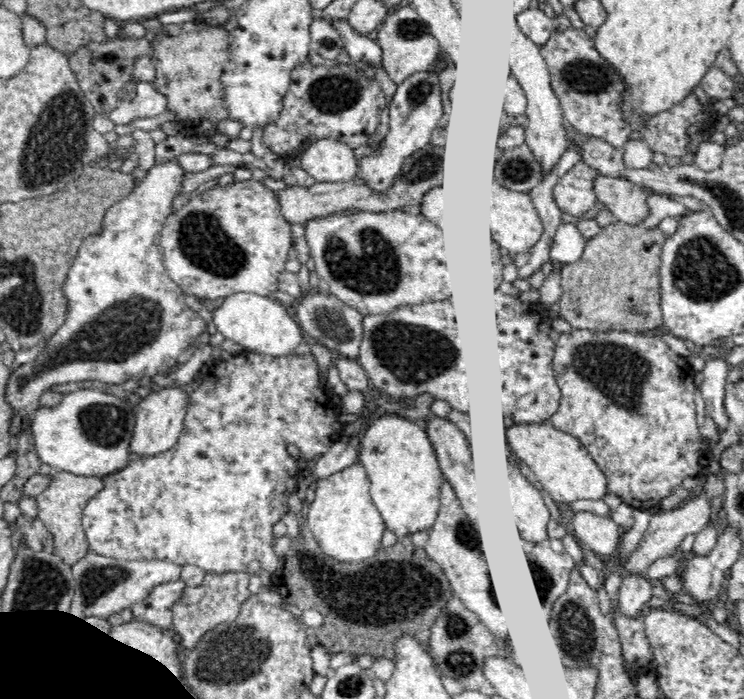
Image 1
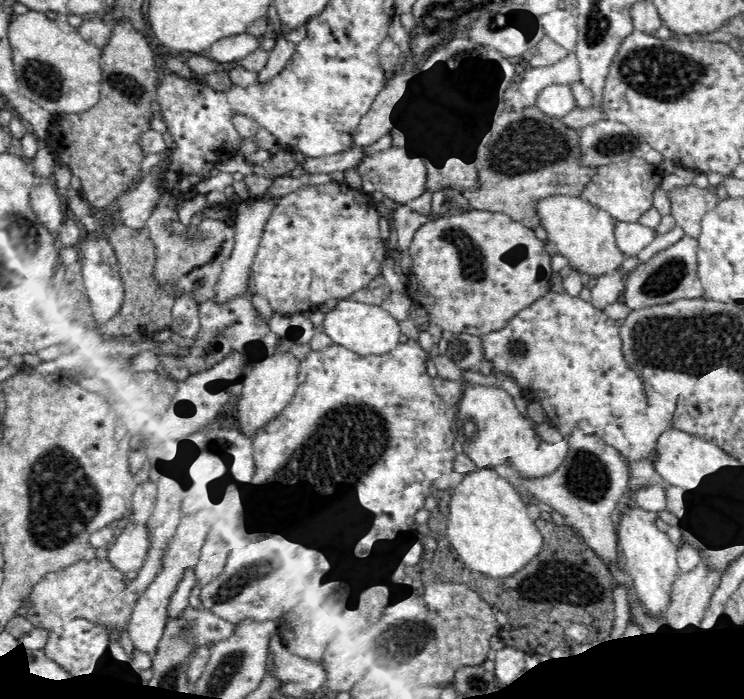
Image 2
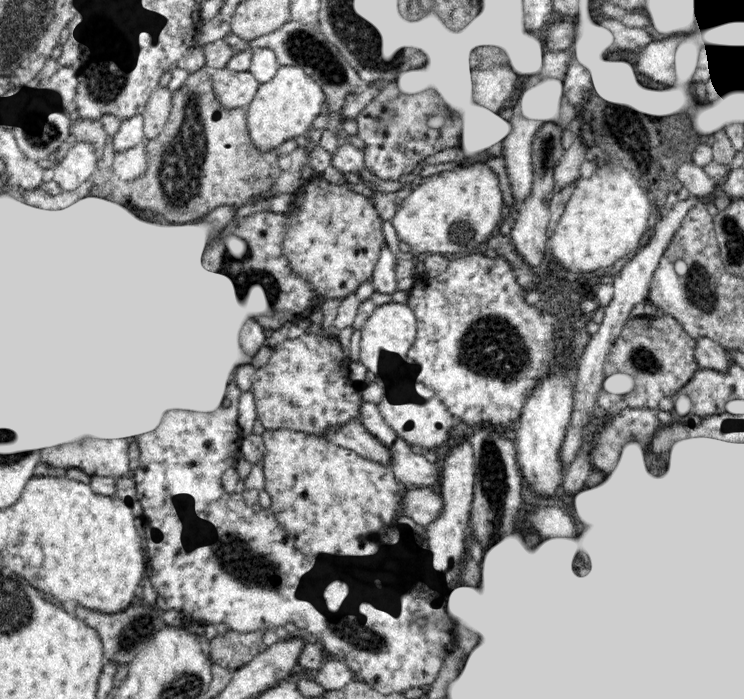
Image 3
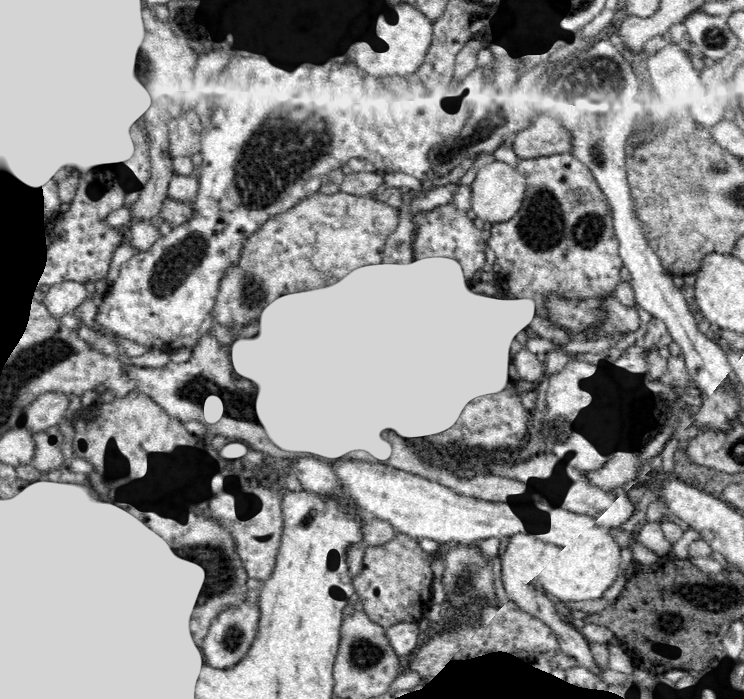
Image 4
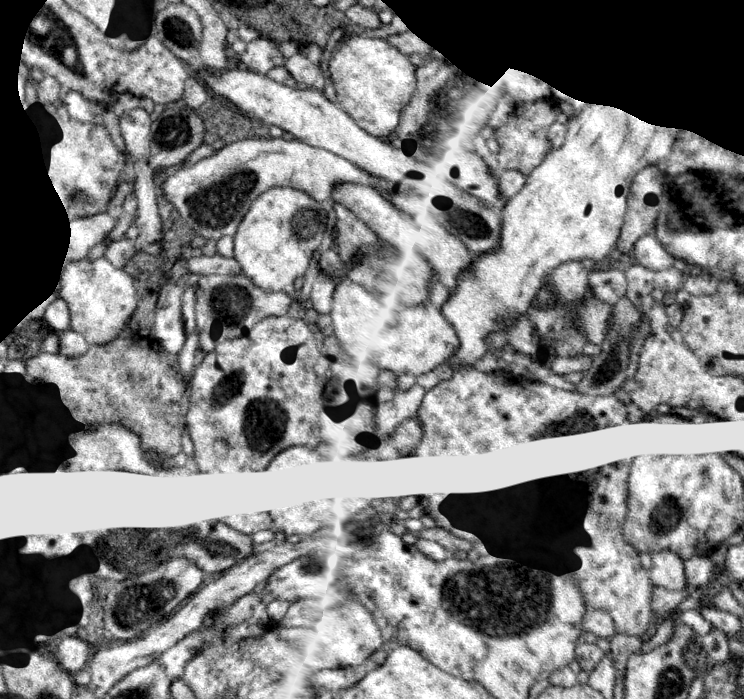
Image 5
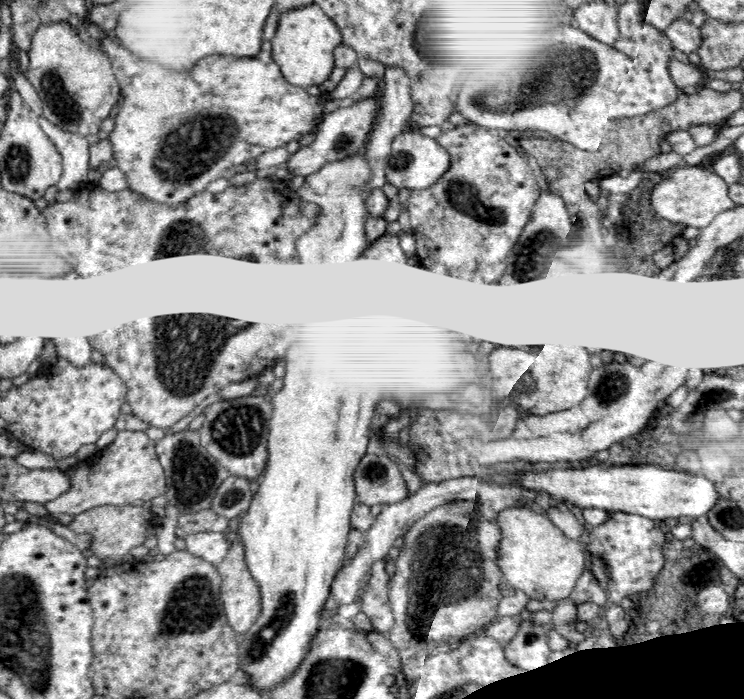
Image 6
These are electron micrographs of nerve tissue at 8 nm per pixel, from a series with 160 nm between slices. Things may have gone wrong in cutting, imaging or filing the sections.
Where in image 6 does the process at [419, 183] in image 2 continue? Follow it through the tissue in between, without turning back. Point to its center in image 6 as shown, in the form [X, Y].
[415, 160]

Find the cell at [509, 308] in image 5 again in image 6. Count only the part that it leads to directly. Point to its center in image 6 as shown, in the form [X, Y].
[296, 527]

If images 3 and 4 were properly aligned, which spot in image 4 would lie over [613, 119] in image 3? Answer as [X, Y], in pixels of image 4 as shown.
[652, 570]

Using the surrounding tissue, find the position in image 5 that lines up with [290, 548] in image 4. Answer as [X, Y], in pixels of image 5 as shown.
[626, 201]

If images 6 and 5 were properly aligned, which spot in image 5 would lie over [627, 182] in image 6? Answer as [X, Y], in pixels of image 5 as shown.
[133, 318]

